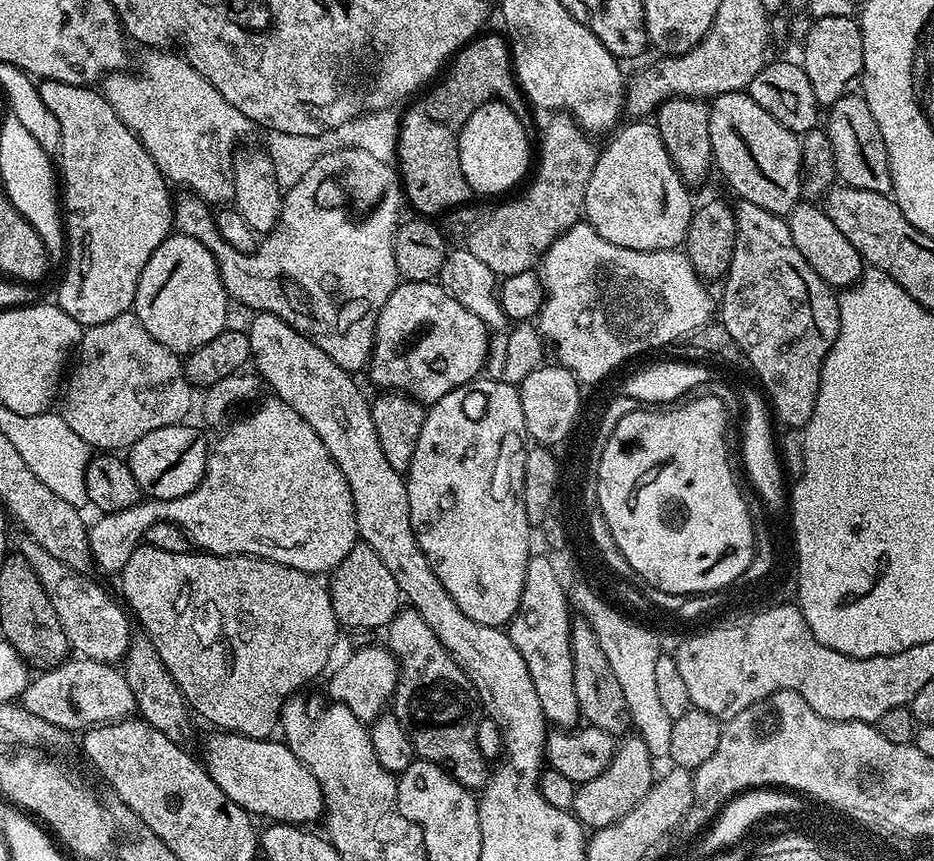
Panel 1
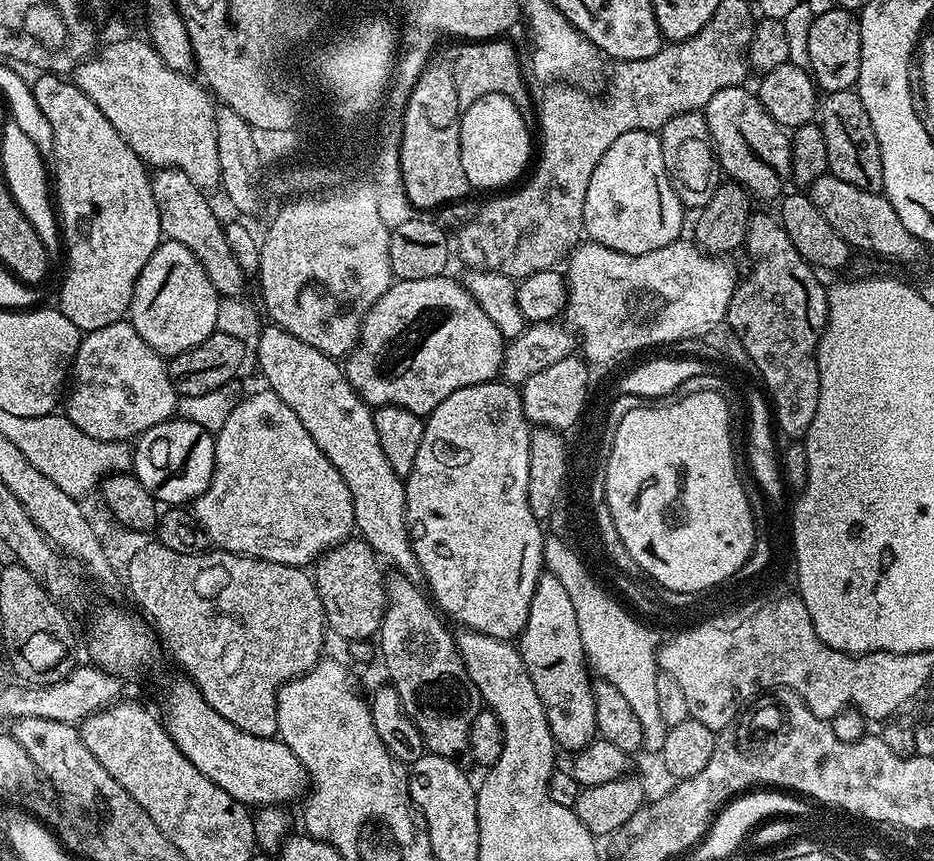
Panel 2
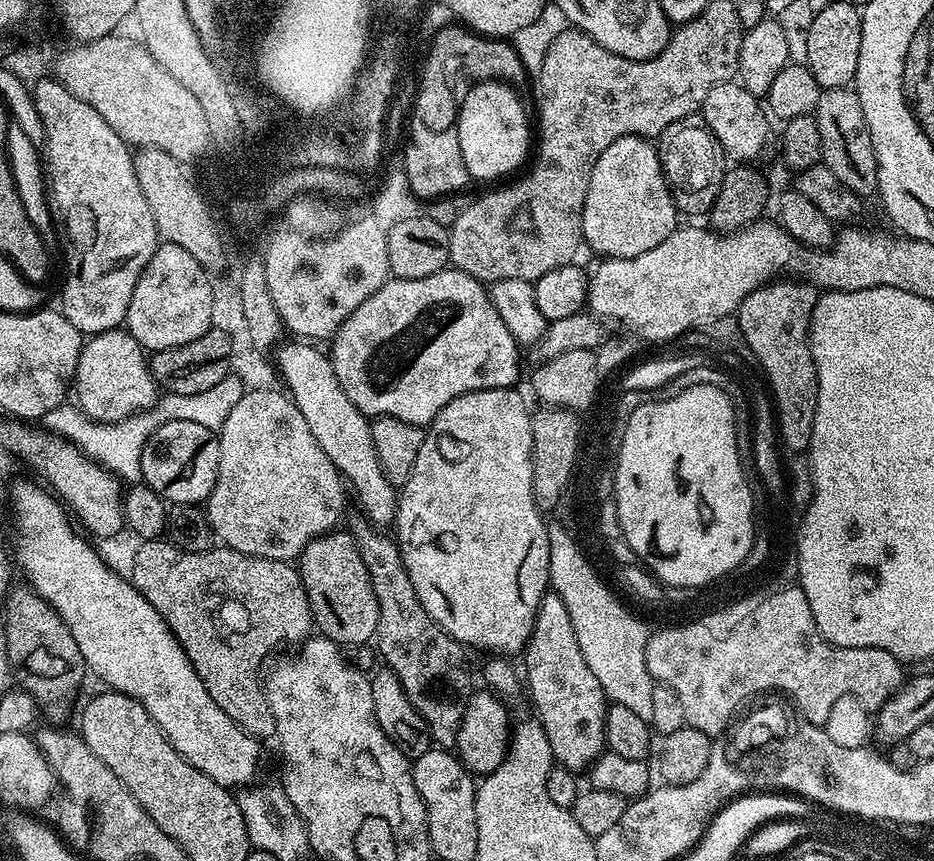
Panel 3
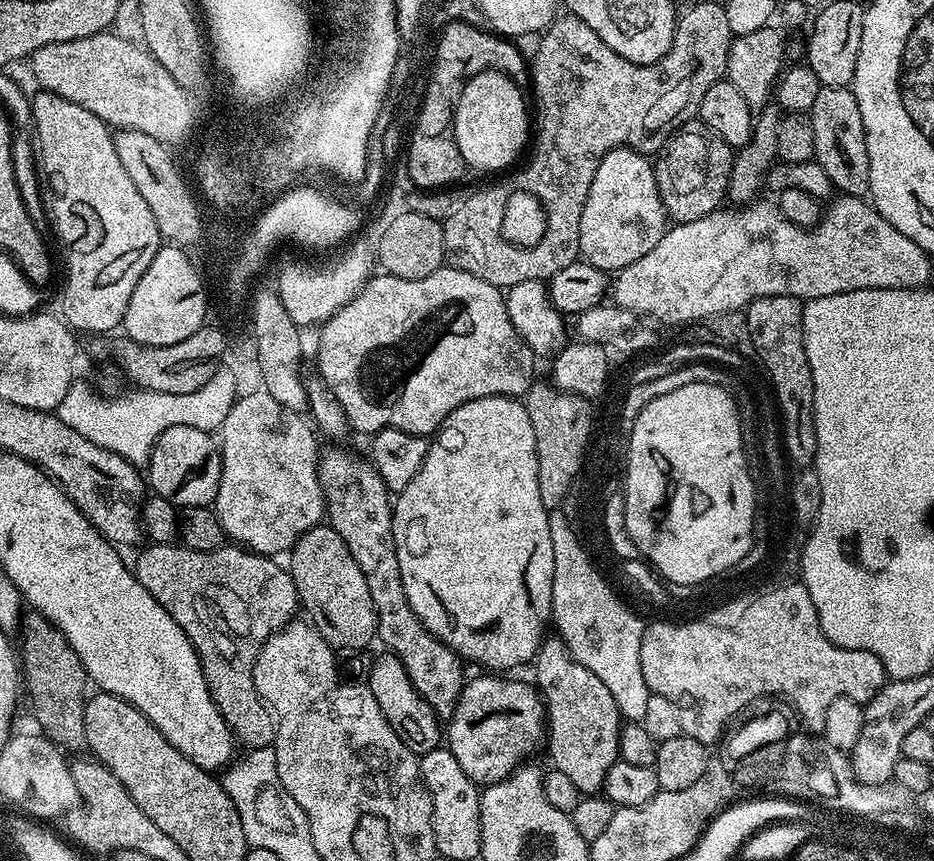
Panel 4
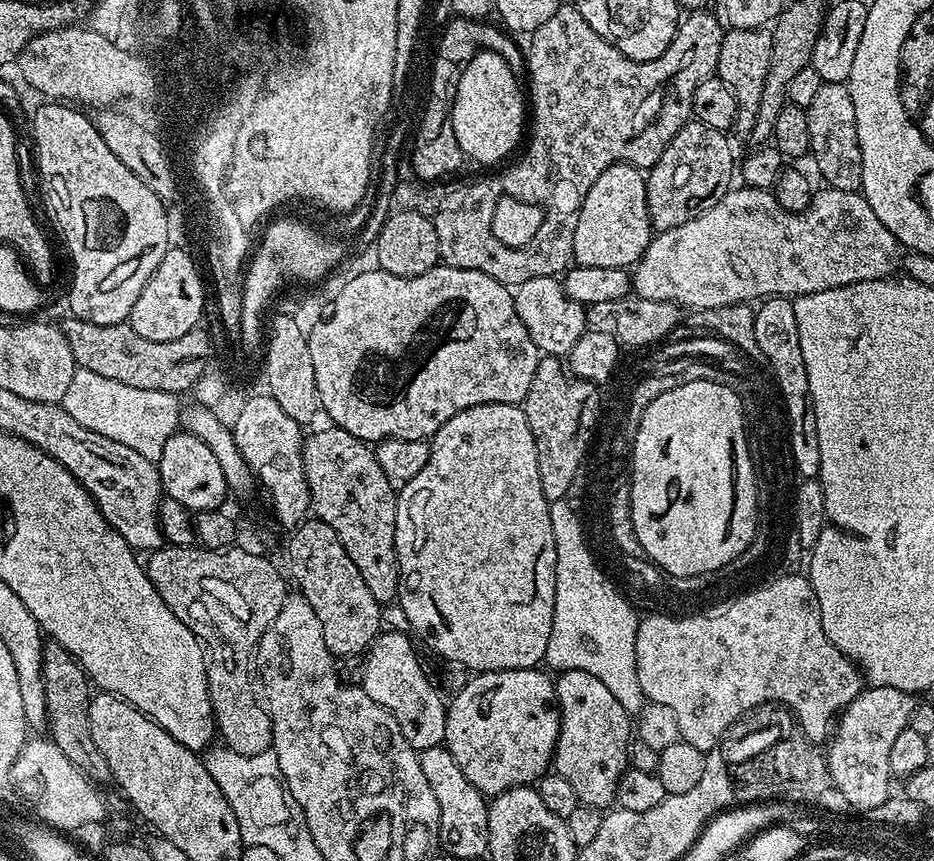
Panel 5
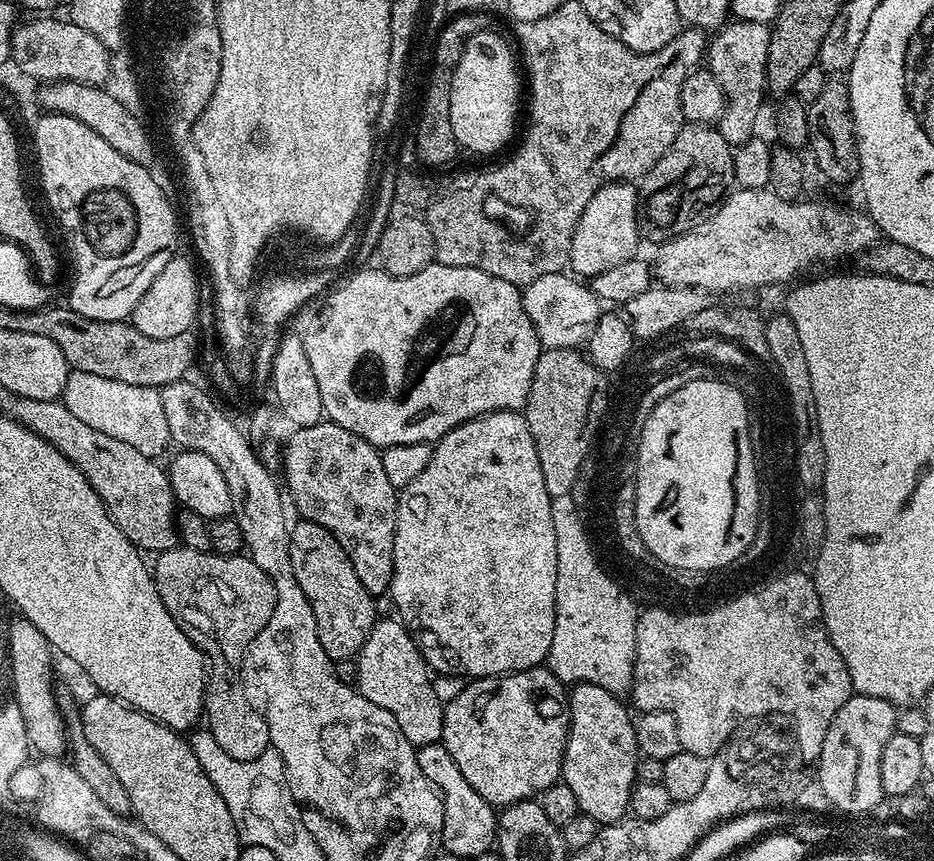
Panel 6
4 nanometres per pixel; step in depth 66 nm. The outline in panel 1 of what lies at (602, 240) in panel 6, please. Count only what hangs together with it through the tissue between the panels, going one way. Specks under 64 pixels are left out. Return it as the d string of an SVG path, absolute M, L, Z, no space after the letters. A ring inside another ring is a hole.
M655 123L626 124L611 137L613 140L605 148L599 149L590 182L586 182L583 219L594 226L594 230L602 234L606 242L614 242L614 246L626 246L626 250L653 252L667 248L679 249L685 243L694 211L692 196L688 193L691 192L689 185L684 183L684 179L672 165L670 154Z

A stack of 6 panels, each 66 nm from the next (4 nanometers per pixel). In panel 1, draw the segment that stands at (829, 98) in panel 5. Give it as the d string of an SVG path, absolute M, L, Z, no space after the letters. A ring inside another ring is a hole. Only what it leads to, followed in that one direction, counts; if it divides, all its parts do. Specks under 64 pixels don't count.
M849 94L830 105L826 112L826 131L830 146L834 146L836 175L843 183L858 190L891 193L892 175L888 169L886 142L882 142L882 130L878 130L878 122L874 122L874 114L870 114L870 106L863 95Z

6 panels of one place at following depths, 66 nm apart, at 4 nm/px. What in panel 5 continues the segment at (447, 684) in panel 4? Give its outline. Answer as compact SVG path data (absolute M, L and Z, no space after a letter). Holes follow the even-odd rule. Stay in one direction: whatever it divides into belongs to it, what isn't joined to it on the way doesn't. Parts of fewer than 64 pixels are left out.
M327 427L304 441L304 480L308 483L311 511L315 519L336 531L370 594L381 606L388 606L400 590L400 563L394 538L397 489L386 482L375 451L365 441L341 428Z

